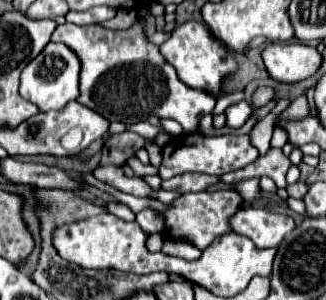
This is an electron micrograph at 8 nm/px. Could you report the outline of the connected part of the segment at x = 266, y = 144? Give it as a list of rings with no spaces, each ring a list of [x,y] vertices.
[[[288,98],[279,100],[276,106],[268,113],[266,117],[258,121],[255,127],[249,133],[252,145],[255,146],[259,155],[263,156],[270,149],[270,141],[276,118],[284,111],[290,102]]]

